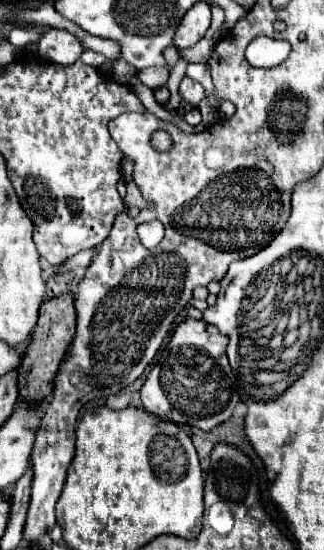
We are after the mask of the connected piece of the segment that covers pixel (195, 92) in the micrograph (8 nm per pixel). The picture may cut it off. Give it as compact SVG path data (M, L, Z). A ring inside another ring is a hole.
M184 78L180 82L180 96L190 104L198 104L206 96L206 92L204 92L202 84L198 84L198 82L190 80L190 78Z

